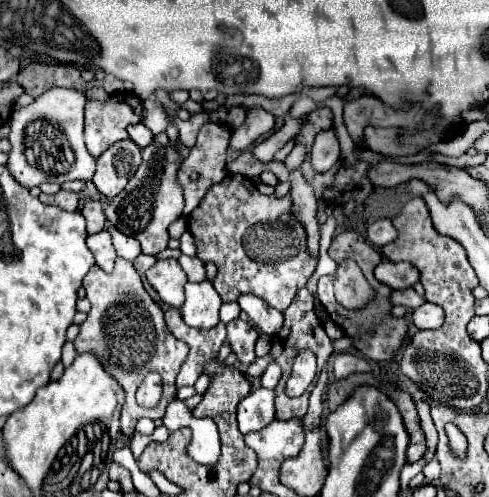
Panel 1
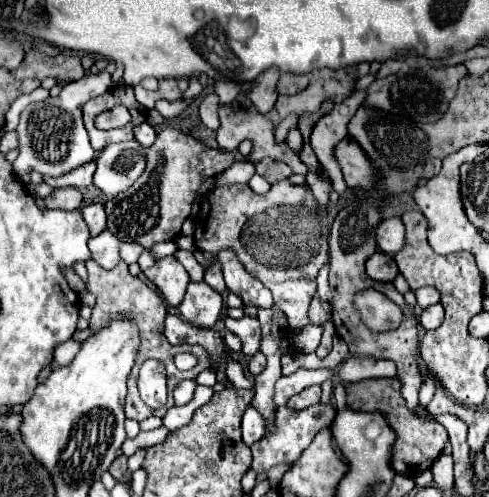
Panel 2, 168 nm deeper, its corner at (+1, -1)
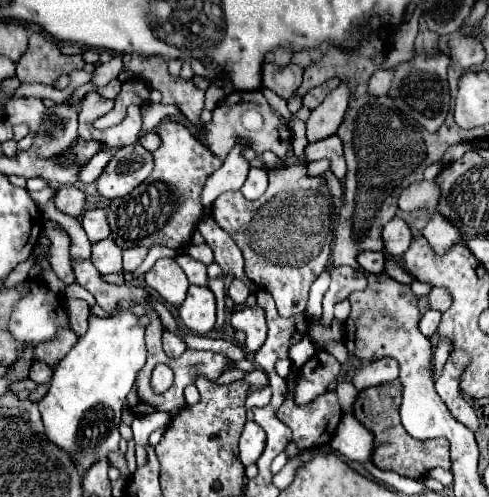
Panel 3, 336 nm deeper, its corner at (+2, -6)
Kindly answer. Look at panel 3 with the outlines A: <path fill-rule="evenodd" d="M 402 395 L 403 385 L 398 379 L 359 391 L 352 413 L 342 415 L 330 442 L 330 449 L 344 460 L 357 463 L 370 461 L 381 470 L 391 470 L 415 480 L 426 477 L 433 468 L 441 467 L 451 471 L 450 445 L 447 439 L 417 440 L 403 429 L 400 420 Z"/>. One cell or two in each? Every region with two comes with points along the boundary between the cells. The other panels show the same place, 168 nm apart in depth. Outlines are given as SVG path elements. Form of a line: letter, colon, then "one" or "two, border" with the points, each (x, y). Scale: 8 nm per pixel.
A: two, border (353, 412), (354, 416), (372, 435), (370, 461)

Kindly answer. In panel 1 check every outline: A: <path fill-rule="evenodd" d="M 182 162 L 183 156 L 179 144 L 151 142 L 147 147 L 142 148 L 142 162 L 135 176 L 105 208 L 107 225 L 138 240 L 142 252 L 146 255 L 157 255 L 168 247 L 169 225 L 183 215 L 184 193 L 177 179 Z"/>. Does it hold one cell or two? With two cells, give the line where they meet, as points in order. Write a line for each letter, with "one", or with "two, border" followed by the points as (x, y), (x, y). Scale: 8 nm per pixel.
A: one

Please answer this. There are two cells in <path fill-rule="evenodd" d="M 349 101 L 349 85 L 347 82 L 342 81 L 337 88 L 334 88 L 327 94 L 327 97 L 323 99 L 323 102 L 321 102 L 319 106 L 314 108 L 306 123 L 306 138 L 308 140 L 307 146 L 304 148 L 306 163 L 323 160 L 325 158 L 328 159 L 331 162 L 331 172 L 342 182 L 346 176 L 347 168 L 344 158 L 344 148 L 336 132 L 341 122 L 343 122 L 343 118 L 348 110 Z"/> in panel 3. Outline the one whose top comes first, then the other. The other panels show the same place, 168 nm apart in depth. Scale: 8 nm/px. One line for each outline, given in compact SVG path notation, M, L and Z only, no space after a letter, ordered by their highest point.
M340 82L311 112L306 123L306 138L308 142L317 142L322 138L332 136L339 129L348 110L350 89L347 82Z
M336 133L317 140L317 142L308 142L304 148L304 157L306 163L328 159L331 162L330 170L333 175L339 181L344 181L347 172L344 148L341 139Z

